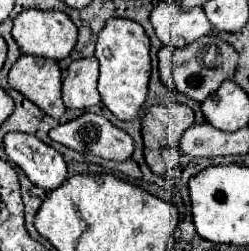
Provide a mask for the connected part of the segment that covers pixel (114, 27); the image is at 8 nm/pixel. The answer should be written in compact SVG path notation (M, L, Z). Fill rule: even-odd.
M108 20L104 30L98 34L94 56L100 62L98 92L102 96L102 102L118 120L134 120L148 96L148 82L152 70L150 38L146 36L144 28L140 24L134 24L134 20Z

